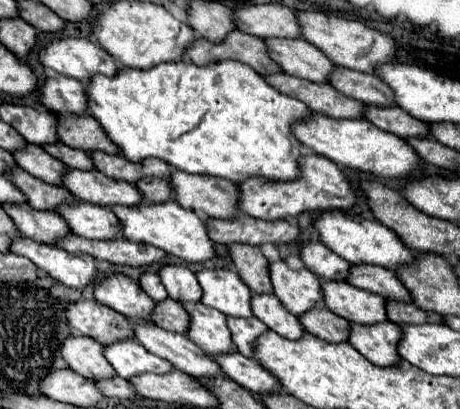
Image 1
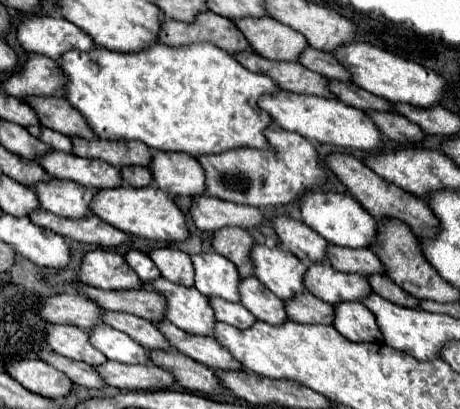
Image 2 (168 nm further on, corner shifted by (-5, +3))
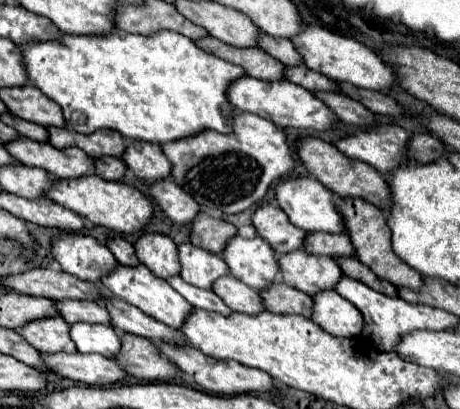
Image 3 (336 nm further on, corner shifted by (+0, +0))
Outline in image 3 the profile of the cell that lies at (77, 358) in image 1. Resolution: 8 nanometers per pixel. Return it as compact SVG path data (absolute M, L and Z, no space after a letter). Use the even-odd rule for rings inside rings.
M61 317L31 321L19 333L43 353L77 353L77 347L69 337L69 325Z

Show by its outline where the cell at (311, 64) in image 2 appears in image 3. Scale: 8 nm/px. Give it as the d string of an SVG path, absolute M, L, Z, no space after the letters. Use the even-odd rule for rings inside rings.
M265 35L265 37L259 41L259 47L261 47L263 51L267 51L269 55L273 55L275 59L279 59L281 63L285 63L287 67L305 65L305 63L303 63L303 57L299 55L299 51L295 49L295 45L293 45L289 39L279 39L279 37Z

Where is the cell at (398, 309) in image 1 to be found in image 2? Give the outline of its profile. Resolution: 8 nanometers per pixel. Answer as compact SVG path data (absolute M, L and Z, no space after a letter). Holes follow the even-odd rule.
M376 274L376 276L366 276L368 278L368 284L372 284L372 290L380 296L384 296L386 300L392 300L400 306L406 306L406 308L420 308L420 302L404 292L400 286L396 286L386 274Z

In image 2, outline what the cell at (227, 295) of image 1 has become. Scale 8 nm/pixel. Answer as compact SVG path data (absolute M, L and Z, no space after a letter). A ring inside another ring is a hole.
M206 252L206 254L192 254L192 264L196 272L196 288L204 296L220 296L230 302L238 302L238 270L236 266L216 254L216 252Z

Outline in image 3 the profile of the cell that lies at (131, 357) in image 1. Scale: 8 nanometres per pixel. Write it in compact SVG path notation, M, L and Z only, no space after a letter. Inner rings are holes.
M73 323L71 325L71 339L75 341L81 353L99 353L103 357L113 359L119 349L121 341L115 329L91 323Z

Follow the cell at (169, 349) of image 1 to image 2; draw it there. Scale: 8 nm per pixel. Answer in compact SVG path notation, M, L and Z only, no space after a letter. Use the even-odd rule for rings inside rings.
M104 310L100 318L104 324L110 324L112 328L128 334L132 340L136 340L144 348L162 348L162 350L170 348L168 340L164 340L164 336L154 328L150 320L124 314L124 312L112 312L112 310Z

